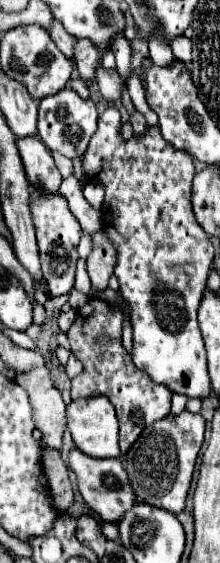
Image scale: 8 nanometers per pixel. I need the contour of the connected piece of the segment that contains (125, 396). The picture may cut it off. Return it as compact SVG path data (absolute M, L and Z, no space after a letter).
M91 298L83 308L77 310L77 318L67 332L71 352L83 362L83 372L73 378L71 398L89 398L89 396L107 396L115 406L119 420L119 446L121 454L133 446L145 426L165 418L171 410L171 390L151 382L145 370L137 368L131 360L131 354L121 344L123 332L123 314L113 308L109 302Z

